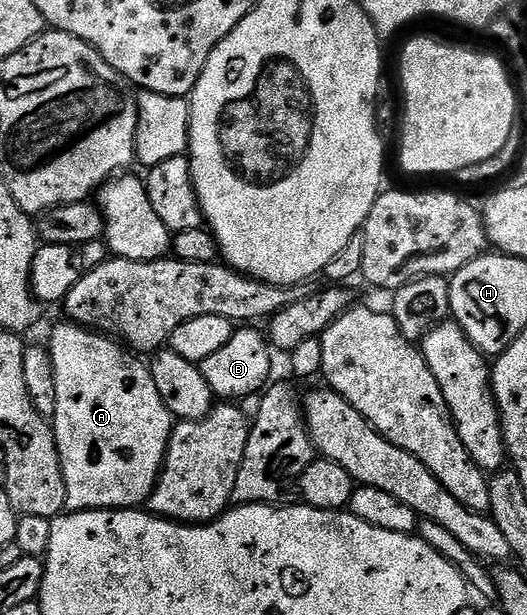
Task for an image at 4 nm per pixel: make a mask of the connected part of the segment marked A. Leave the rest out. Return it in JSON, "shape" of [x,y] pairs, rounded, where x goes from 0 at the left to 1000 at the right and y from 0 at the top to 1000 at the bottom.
{"shape":[[[118,522],[118,527],[95,545],[91,569],[102,595],[106,620],[106,672],[99,683],[114,756],[121,769],[125,790],[125,831],[192,831],[195,828],[262,828],[283,813],[300,787],[300,771],[307,766],[307,751],[315,748],[315,732],[323,722],[323,707],[334,693],[334,683],[304,646],[304,633],[296,633],[296,620],[288,620],[288,607],[275,589],[268,590],[260,576],[249,574],[230,556],[218,554],[192,541],[180,541],[146,525]]]}

